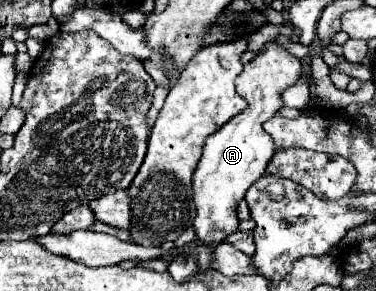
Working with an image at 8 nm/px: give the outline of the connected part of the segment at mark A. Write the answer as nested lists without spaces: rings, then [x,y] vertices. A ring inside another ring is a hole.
[[[269,42],[263,48],[263,54],[245,64],[245,70],[237,76],[237,92],[249,102],[249,106],[207,138],[203,156],[193,174],[193,202],[197,208],[193,228],[197,240],[203,244],[217,246],[227,238],[227,234],[237,230],[237,204],[245,198],[247,188],[263,174],[275,154],[273,138],[263,130],[263,122],[275,116],[275,112],[283,106],[279,94],[289,84],[295,84],[299,74],[301,60],[275,42]]]

